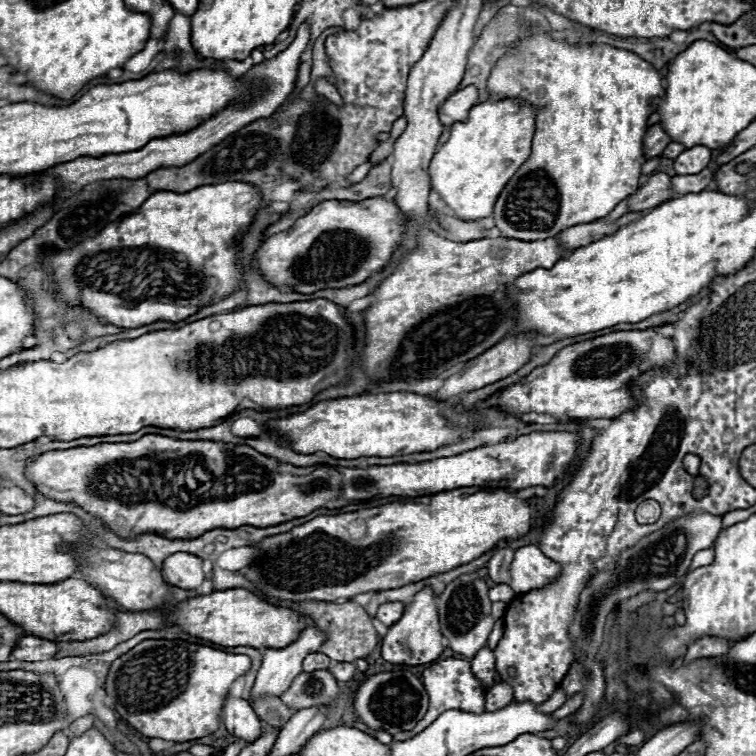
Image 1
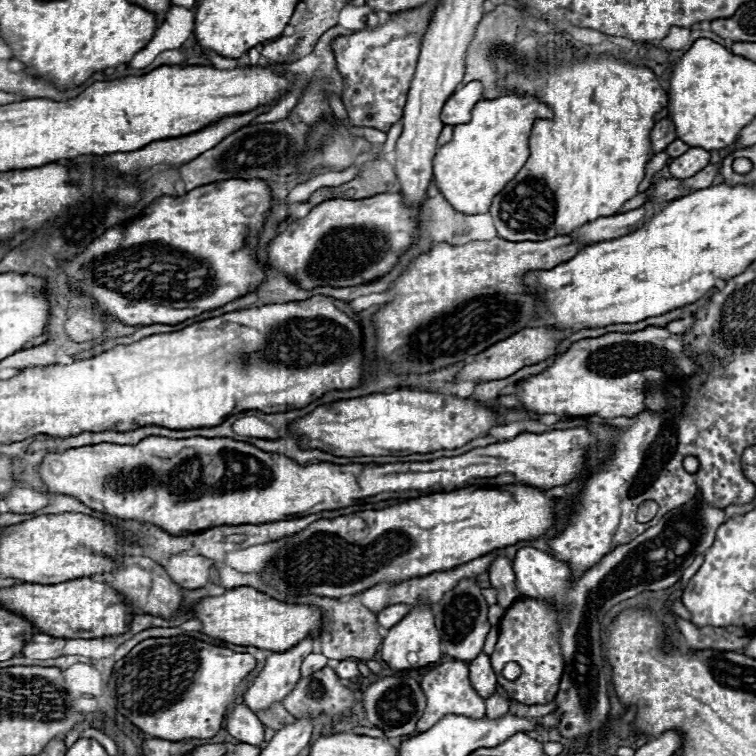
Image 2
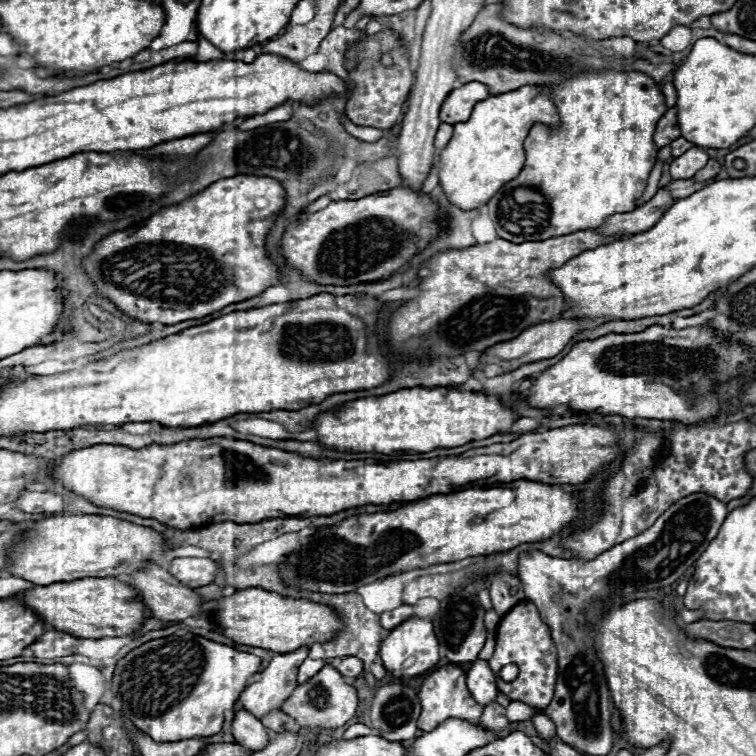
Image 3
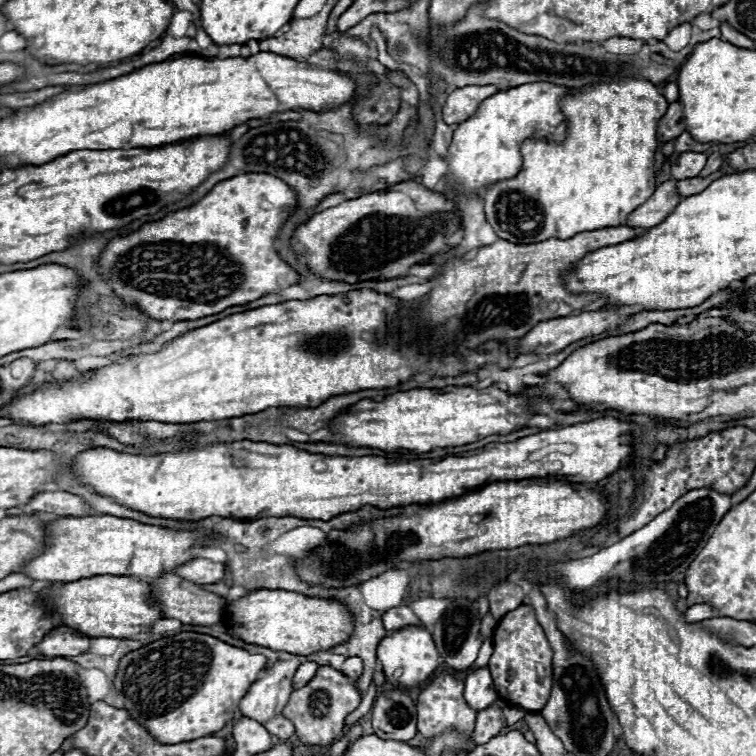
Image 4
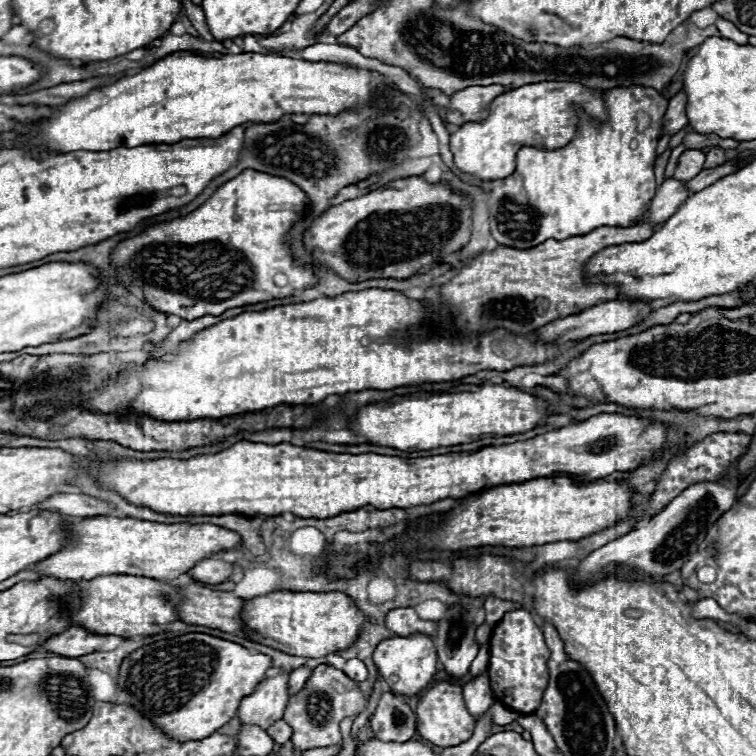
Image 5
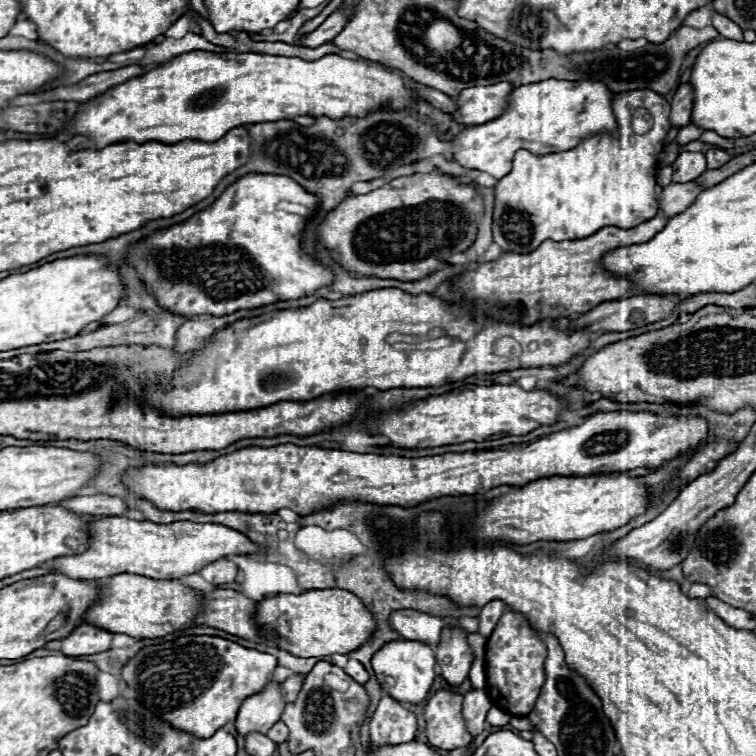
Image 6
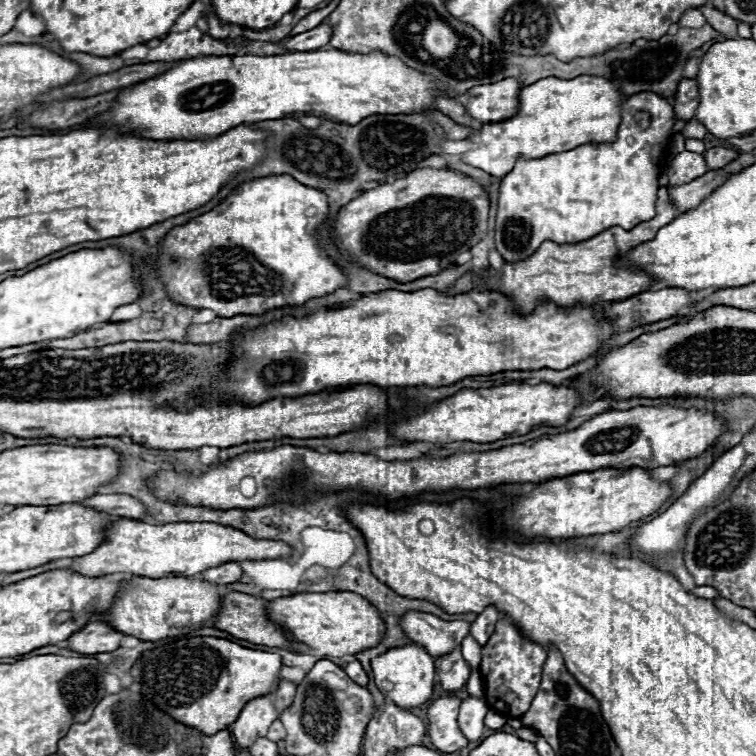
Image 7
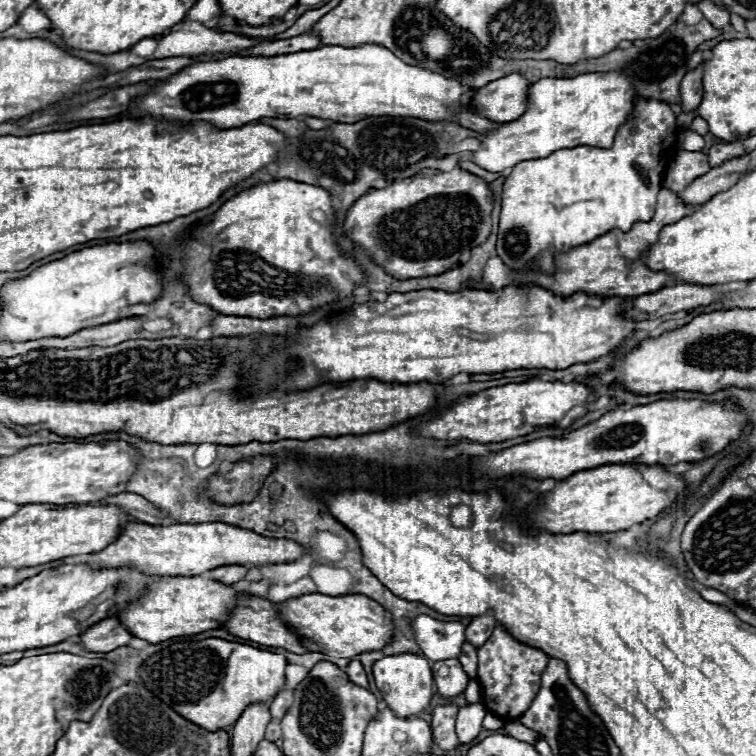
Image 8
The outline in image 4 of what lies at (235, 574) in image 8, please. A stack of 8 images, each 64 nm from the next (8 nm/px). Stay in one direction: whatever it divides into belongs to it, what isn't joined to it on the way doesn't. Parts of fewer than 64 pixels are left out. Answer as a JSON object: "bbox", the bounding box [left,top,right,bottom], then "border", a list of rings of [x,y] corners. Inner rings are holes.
{"bbox":[174,558,224,584],"border":[[[192,558],[184,564],[180,564],[174,574],[178,574],[180,578],[192,582],[192,584],[214,584],[218,580],[222,580],[224,576],[224,564],[220,562],[212,562],[206,558]]]}

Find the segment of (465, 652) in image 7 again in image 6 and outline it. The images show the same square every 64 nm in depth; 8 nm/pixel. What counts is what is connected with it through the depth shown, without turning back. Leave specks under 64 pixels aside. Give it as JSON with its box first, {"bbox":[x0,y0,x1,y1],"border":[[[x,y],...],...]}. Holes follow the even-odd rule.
{"bbox":[468,634,486,658],"border":[[[470,634],[470,636],[468,636],[468,644],[470,644],[472,652],[474,652],[474,658],[484,656],[484,648],[486,648],[486,638],[484,638],[484,636]]]}

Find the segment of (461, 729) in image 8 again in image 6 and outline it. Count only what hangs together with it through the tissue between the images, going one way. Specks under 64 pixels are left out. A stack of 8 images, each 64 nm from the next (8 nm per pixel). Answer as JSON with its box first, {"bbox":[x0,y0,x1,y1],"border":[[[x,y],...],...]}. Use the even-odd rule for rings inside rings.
{"bbox":[464,688,492,736],"border":[[[470,688],[466,694],[464,694],[464,718],[466,718],[466,724],[468,724],[468,732],[472,736],[478,736],[482,730],[484,730],[484,720],[486,720],[486,714],[488,710],[492,708],[492,702],[488,698],[488,692],[482,688],[482,690],[474,690]]]}

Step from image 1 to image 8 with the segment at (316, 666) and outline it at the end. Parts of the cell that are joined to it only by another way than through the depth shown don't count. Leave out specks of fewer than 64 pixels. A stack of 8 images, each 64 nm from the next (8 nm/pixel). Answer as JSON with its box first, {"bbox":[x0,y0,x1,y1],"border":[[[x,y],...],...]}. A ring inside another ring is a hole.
{"bbox":[270,688,294,720],"border":[[[282,688],[282,690],[274,696],[274,700],[272,700],[272,704],[270,704],[272,718],[274,718],[274,720],[280,720],[280,718],[288,712],[288,708],[292,706],[292,700],[294,700],[294,692],[288,690],[288,688]]]}

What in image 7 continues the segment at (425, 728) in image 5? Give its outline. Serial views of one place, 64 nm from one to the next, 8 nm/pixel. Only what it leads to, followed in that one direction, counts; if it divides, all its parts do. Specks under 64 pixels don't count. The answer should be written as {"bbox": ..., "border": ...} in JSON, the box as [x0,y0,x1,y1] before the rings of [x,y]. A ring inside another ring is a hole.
{"bbox":[428,696,468,752],"border":[[[442,696],[428,706],[428,736],[440,752],[456,752],[468,744],[458,726],[460,698]]]}

